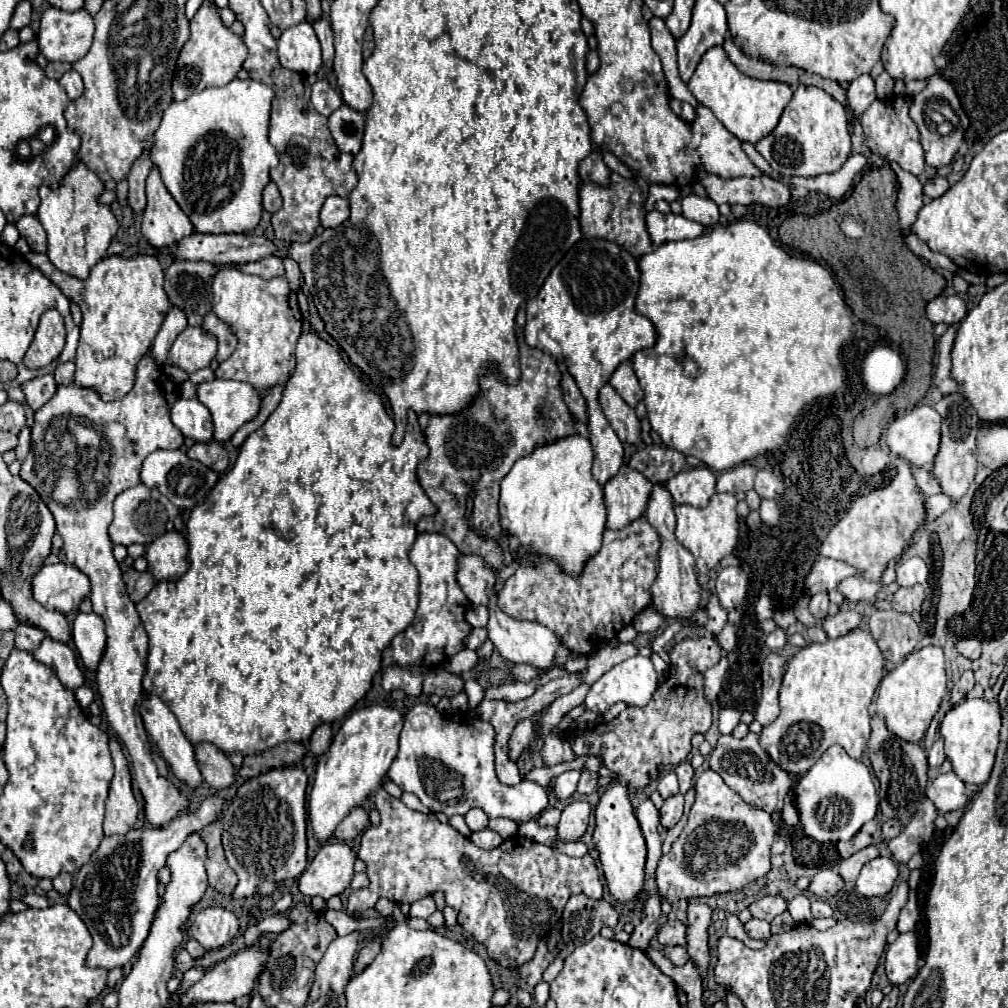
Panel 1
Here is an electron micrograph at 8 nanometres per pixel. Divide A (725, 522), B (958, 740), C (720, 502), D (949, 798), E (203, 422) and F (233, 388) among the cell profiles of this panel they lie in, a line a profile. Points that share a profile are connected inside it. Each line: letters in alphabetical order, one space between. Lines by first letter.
A C
B
D
E
F

